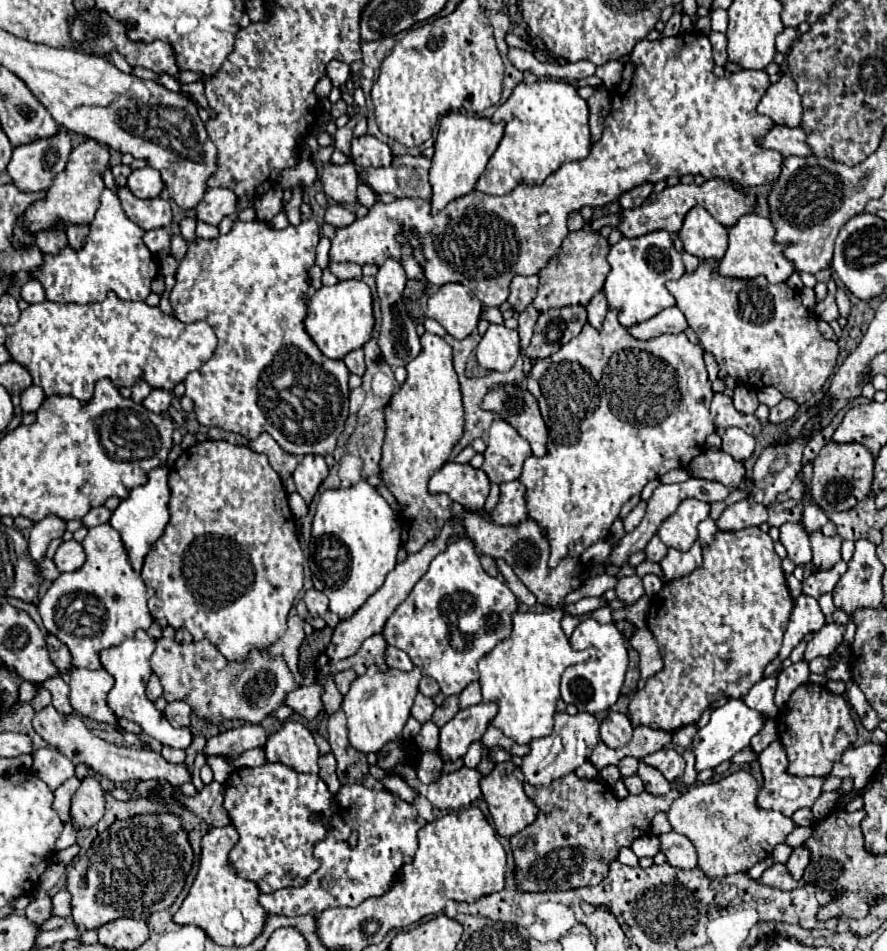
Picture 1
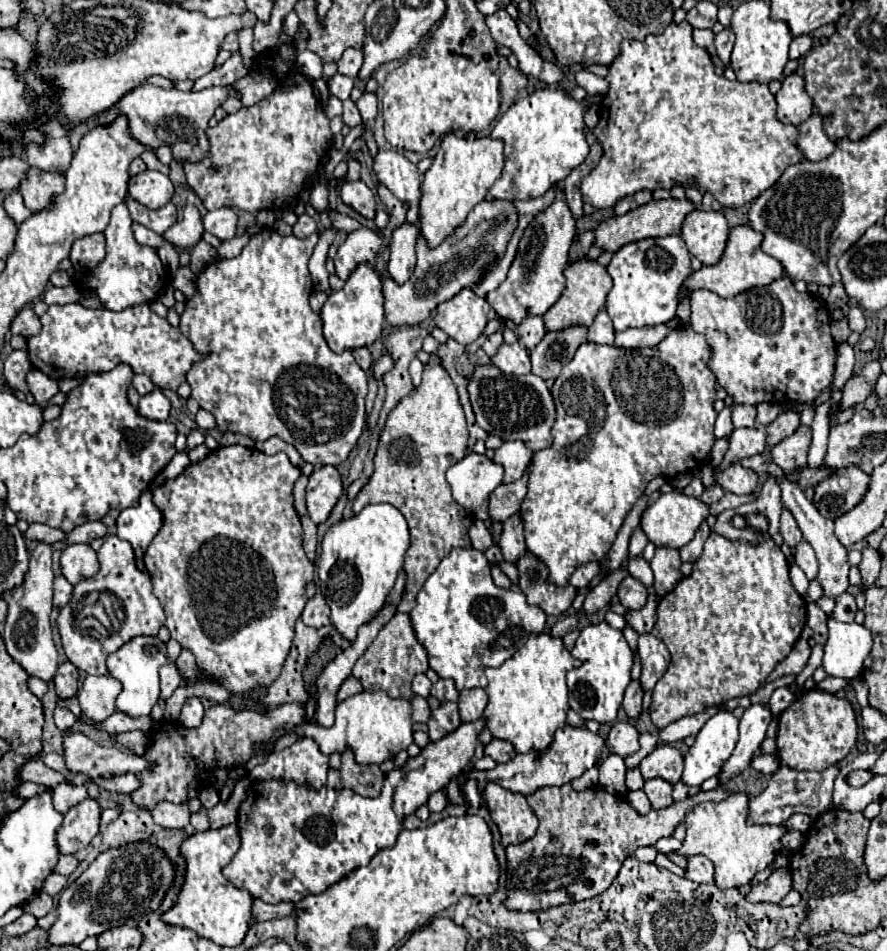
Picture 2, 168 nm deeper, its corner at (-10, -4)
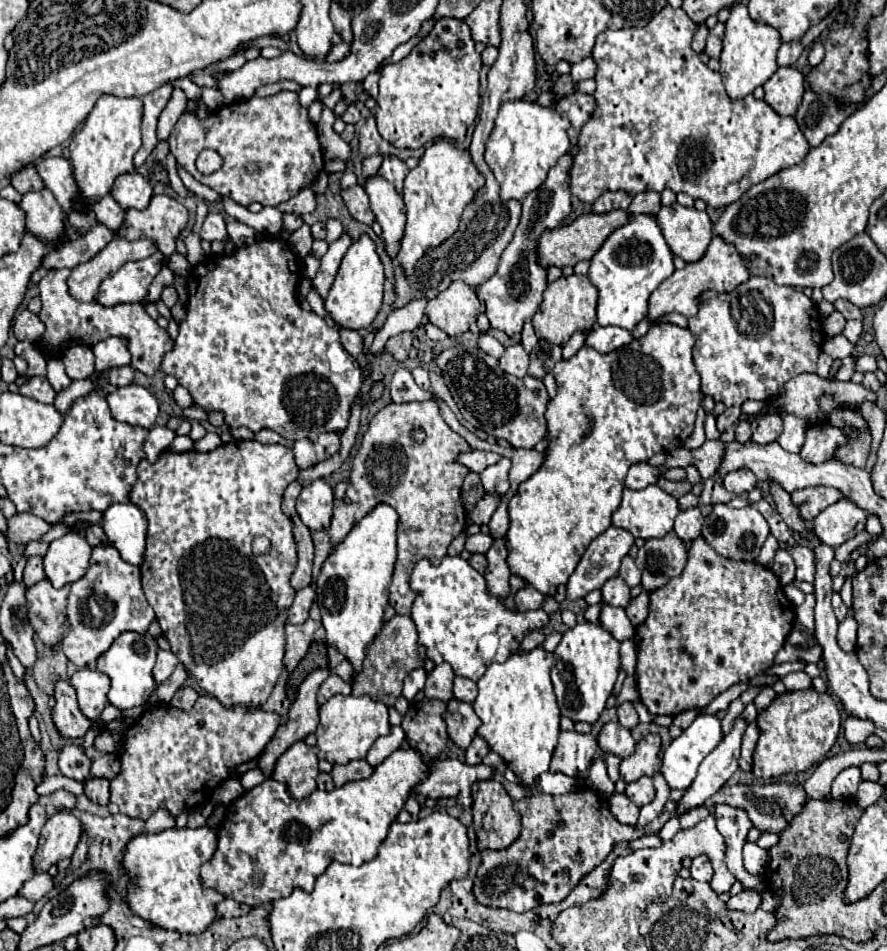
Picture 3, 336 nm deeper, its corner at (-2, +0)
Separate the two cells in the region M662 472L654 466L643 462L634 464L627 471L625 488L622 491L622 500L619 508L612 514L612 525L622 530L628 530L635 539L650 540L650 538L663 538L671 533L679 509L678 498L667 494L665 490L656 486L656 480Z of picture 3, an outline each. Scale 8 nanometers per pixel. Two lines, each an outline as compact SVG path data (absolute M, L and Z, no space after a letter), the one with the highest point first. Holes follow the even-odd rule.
M646 462L634 464L627 471L625 487L629 490L643 490L651 484L656 484L656 480L660 476L662 476L662 472Z
M651 484L643 490L629 490L625 487L622 491L622 500L619 508L612 514L612 525L622 530L628 530L635 539L650 540L650 538L663 538L671 533L679 509L678 498L667 494L665 490Z

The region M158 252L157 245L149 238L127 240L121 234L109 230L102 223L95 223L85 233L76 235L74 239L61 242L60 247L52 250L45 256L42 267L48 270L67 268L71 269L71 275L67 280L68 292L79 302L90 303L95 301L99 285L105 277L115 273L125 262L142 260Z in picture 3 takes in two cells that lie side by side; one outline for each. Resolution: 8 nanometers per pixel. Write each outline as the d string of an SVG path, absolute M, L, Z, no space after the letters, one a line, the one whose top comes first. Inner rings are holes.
M95 223L85 233L76 235L74 239L61 242L60 247L45 256L42 267L48 270L75 267L90 262L115 238L116 233L102 223Z
M116 234L90 262L71 269L67 280L68 292L79 302L93 302L105 277L115 273L125 262L148 258L154 252L158 252L157 245L149 238L127 240L123 235Z

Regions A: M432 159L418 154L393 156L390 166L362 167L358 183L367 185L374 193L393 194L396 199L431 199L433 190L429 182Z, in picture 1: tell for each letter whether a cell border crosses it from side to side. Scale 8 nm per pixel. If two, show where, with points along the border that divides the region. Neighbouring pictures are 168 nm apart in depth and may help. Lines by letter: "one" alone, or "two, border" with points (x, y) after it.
A: one

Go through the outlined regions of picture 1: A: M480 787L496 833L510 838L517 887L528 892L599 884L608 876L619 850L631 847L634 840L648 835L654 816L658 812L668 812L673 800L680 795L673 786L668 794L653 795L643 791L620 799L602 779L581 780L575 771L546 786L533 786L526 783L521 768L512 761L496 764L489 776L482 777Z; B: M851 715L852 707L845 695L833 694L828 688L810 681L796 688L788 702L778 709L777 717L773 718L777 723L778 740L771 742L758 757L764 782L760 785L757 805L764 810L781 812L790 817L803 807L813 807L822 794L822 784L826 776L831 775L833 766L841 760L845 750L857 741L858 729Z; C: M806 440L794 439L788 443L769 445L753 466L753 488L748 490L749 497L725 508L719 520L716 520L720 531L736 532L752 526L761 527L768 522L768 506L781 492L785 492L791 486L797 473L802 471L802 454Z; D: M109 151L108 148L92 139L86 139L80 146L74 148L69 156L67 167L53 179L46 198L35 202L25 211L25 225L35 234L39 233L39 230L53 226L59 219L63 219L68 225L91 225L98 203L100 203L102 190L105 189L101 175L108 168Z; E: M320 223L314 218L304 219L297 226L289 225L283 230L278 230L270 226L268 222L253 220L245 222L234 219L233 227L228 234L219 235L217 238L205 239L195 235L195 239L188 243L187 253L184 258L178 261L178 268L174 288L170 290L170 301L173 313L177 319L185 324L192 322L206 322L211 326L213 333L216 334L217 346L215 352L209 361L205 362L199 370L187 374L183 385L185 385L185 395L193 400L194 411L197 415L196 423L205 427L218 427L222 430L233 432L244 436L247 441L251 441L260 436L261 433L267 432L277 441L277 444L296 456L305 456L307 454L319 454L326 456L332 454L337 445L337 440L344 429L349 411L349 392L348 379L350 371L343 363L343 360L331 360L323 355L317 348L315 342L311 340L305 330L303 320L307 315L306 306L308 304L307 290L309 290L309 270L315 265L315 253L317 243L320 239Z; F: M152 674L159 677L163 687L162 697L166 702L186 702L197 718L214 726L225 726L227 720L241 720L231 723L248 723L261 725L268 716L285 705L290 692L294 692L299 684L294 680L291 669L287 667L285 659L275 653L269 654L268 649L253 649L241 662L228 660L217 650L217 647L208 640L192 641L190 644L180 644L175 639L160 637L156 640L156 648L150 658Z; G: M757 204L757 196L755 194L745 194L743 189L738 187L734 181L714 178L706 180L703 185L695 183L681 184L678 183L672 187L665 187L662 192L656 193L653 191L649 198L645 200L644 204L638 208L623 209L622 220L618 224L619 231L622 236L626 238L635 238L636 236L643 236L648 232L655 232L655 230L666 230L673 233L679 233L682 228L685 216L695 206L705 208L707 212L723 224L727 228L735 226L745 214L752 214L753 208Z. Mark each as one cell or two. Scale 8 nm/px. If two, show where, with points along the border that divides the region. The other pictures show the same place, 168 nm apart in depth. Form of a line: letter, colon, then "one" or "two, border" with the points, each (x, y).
A: two, border (525, 782), (523, 784), (524, 793), (536, 806), (536, 817), (531, 823), (509, 837)
B: two, border (778, 740), (784, 747), (788, 762), (786, 769), (791, 774), (820, 776), (824, 778)
C: one
D: one
E: one
F: one
G: one

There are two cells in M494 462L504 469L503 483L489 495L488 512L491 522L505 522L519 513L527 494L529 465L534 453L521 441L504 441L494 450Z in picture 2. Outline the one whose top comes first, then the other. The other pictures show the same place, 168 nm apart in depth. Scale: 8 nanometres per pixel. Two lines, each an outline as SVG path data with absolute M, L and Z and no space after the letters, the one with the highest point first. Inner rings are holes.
M504 441L494 453L494 462L501 464L504 469L502 484L520 480L534 456L532 450L528 450L521 441Z
M526 469L520 480L510 484L500 484L489 495L488 512L491 522L505 522L510 516L519 513L520 506L527 494L528 474Z

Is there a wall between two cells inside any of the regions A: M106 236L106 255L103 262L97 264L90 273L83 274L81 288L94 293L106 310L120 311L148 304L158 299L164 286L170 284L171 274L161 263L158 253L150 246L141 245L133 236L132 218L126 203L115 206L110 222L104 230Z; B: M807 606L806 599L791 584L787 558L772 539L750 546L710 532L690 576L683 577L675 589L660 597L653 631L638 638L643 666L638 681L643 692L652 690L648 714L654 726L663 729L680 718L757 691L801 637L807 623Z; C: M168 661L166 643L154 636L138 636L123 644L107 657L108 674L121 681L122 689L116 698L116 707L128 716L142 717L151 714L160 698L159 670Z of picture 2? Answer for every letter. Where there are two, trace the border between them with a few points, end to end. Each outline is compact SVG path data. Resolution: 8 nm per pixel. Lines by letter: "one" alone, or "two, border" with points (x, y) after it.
A: one
B: two, border (649, 633), (657, 636), (662, 641), (669, 655), (668, 666), (656, 681), (652, 690)
C: one

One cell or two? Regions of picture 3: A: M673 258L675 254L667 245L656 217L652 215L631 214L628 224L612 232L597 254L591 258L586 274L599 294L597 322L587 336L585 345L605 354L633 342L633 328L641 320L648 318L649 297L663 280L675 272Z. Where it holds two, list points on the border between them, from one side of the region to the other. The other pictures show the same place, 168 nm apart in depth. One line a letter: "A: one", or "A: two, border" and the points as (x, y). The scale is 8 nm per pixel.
A: two, border (596, 325), (614, 325), (631, 331)

